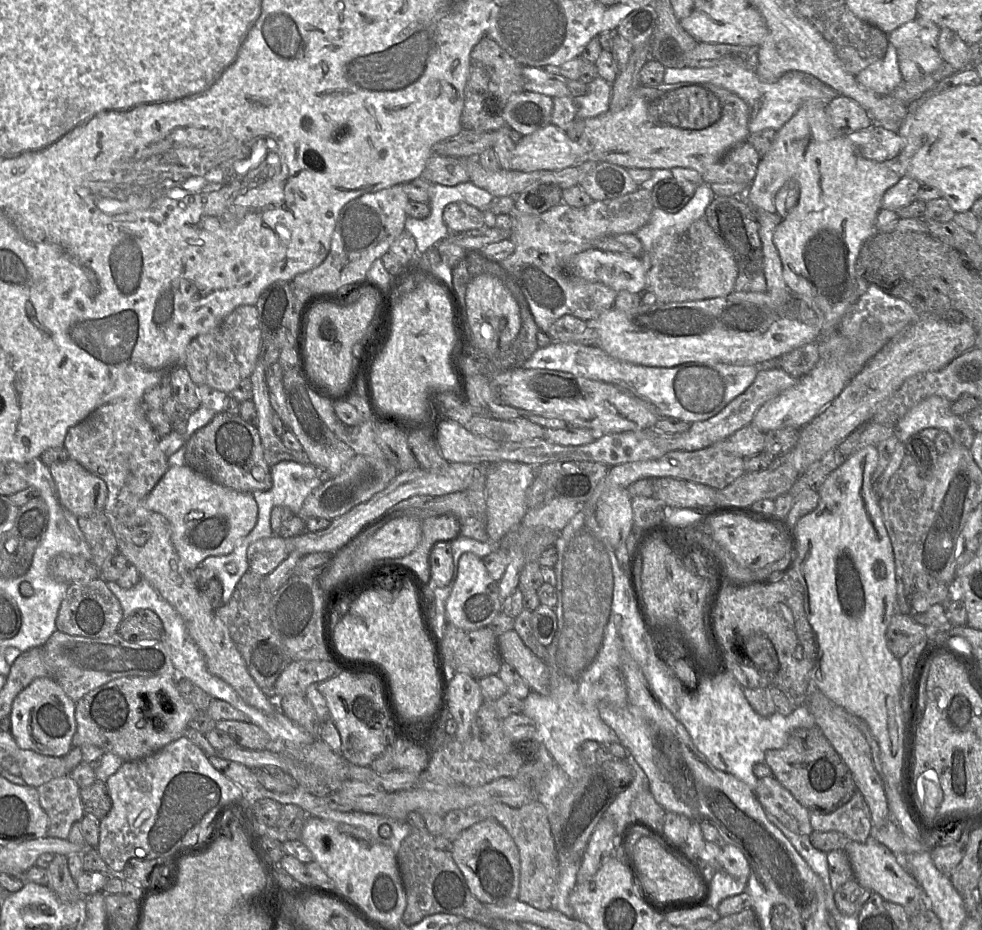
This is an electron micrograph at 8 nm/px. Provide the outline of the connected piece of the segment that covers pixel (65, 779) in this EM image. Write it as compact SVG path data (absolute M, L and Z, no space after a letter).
M66 775L40 785L37 791L40 805L49 818L47 835L68 839L73 824L85 815L80 787Z

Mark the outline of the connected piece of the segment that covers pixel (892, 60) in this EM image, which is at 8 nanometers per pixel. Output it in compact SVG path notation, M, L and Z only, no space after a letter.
M888 42L885 56L862 70L856 79L877 95L889 95L903 81L896 48Z

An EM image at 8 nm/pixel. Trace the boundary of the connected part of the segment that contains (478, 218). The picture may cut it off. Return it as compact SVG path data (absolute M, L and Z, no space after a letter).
M465 202L448 204L443 221L451 233L461 233L485 226L483 212Z

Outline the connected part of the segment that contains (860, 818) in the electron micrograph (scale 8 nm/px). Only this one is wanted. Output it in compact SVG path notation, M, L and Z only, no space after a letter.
M859 791L833 812L810 812L809 820L814 831L837 831L856 842L864 843L871 836L871 813Z

